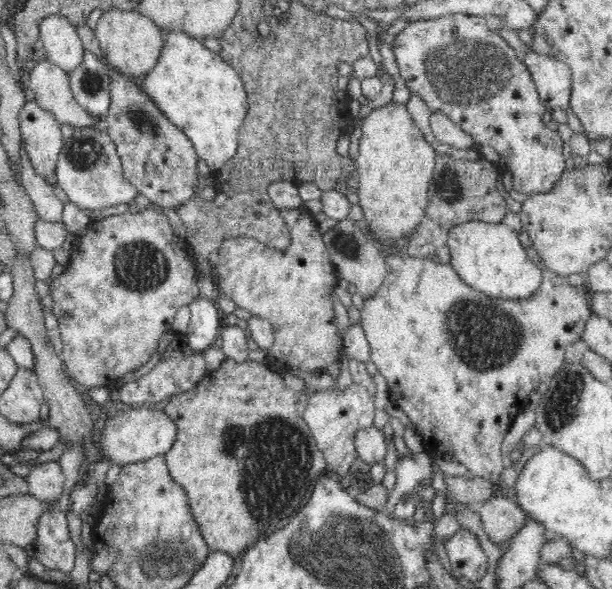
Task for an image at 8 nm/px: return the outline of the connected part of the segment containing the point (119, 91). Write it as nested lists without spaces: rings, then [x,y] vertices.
[[[86,23],[76,26],[76,30],[83,47],[93,52],[96,59],[100,59],[112,72],[113,81],[109,86],[111,101],[103,119],[108,122],[107,133],[116,145],[124,176],[152,204],[166,211],[180,207],[194,196],[198,186],[198,156],[192,141],[180,127],[168,121],[168,117],[156,107],[154,99],[142,91],[141,78],[125,76],[109,66],[94,31]]]

